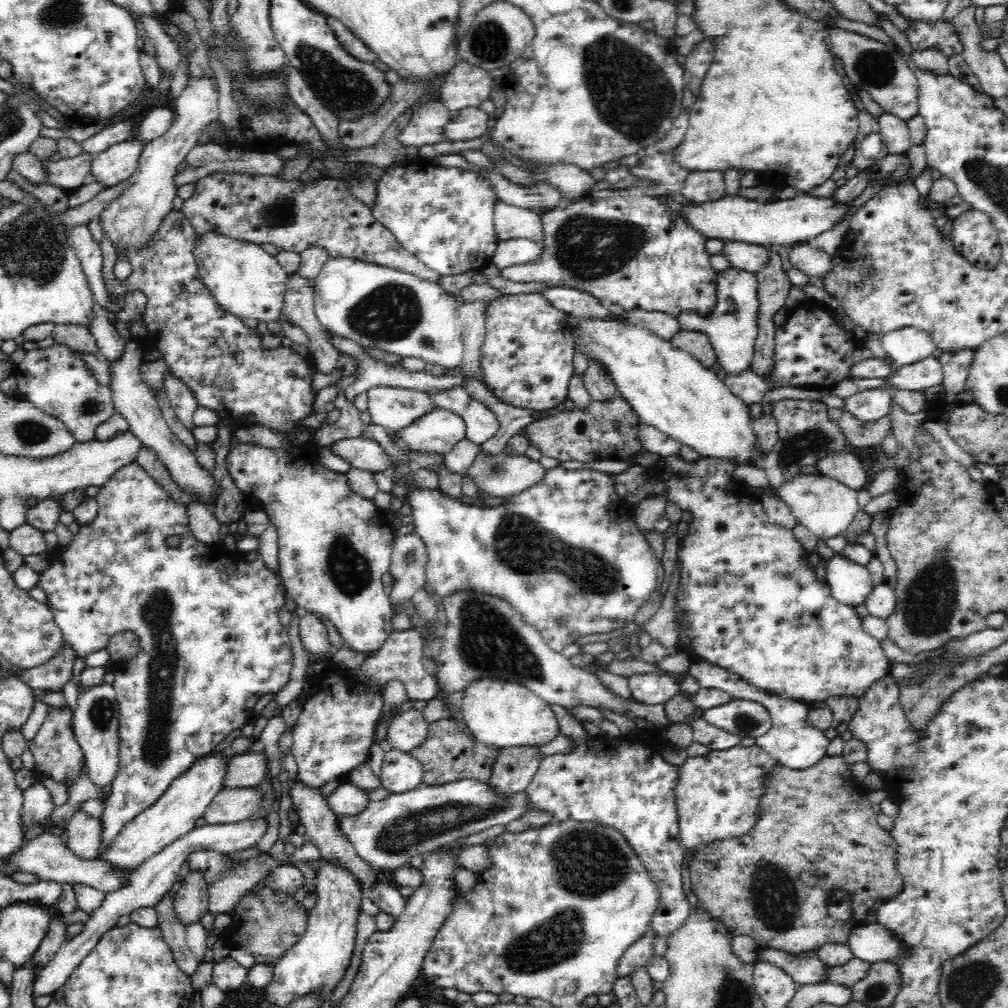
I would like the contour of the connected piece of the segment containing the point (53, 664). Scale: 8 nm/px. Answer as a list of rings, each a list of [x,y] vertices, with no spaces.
[[[66,646],[55,657],[43,665],[25,669],[22,674],[13,673],[20,680],[30,686],[30,689],[39,688],[46,691],[62,691],[64,684],[70,680],[72,663],[77,658],[75,652]]]

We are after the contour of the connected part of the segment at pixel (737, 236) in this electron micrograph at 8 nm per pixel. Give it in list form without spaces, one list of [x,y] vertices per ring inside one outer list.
[[[799,193],[790,199],[774,198],[766,202],[728,194],[721,199],[712,204],[686,205],[682,210],[682,217],[688,219],[691,226],[707,239],[722,238],[727,242],[740,241],[775,249],[781,246],[792,248],[800,243],[812,243],[816,236],[830,230],[848,210],[848,205],[835,206],[830,197],[819,200],[805,193]]]

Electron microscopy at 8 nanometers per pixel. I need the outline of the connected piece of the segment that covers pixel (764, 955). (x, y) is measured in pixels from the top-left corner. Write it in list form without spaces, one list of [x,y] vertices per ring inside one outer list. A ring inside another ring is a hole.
[[[758,946],[756,960],[768,962],[786,971],[798,987],[802,984],[824,983],[827,966],[818,957],[809,957],[803,953],[790,953],[771,946]]]

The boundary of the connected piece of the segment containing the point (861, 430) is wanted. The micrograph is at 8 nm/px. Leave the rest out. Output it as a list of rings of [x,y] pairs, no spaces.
[[[843,411],[839,418],[840,430],[854,448],[880,446],[888,434],[892,433],[889,414],[878,420],[858,420],[851,412]]]

